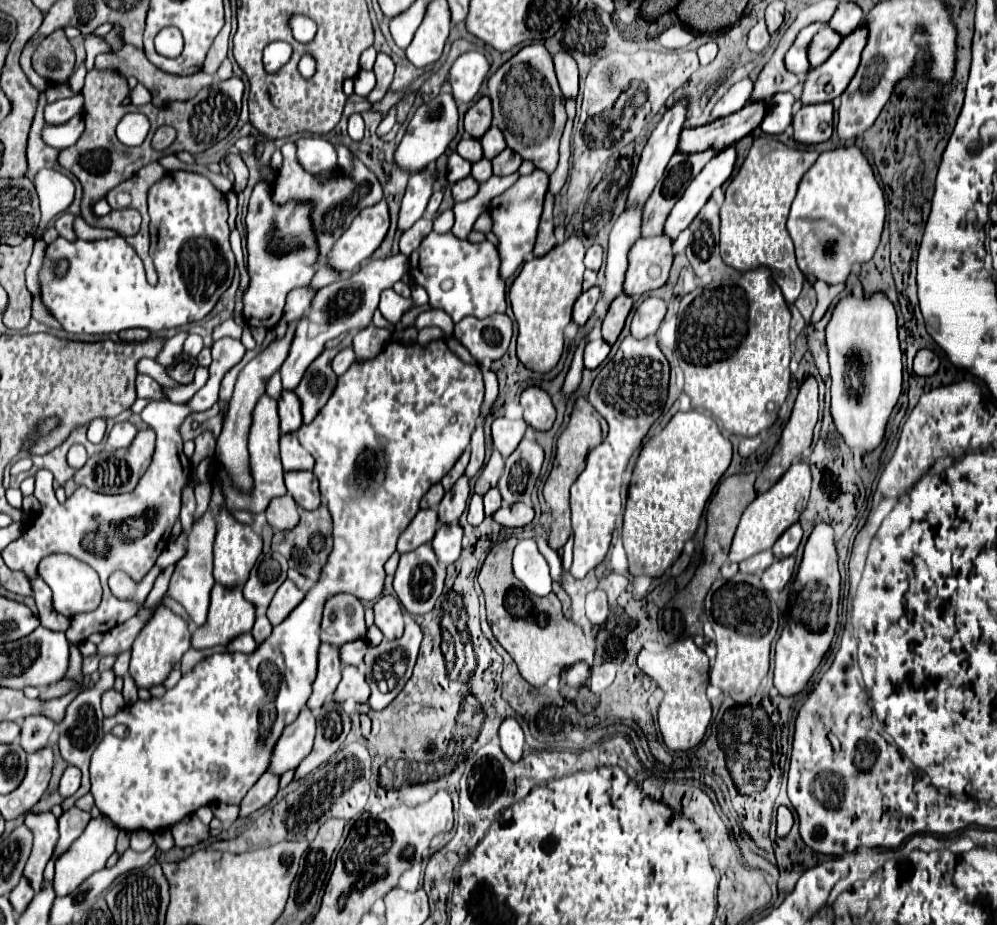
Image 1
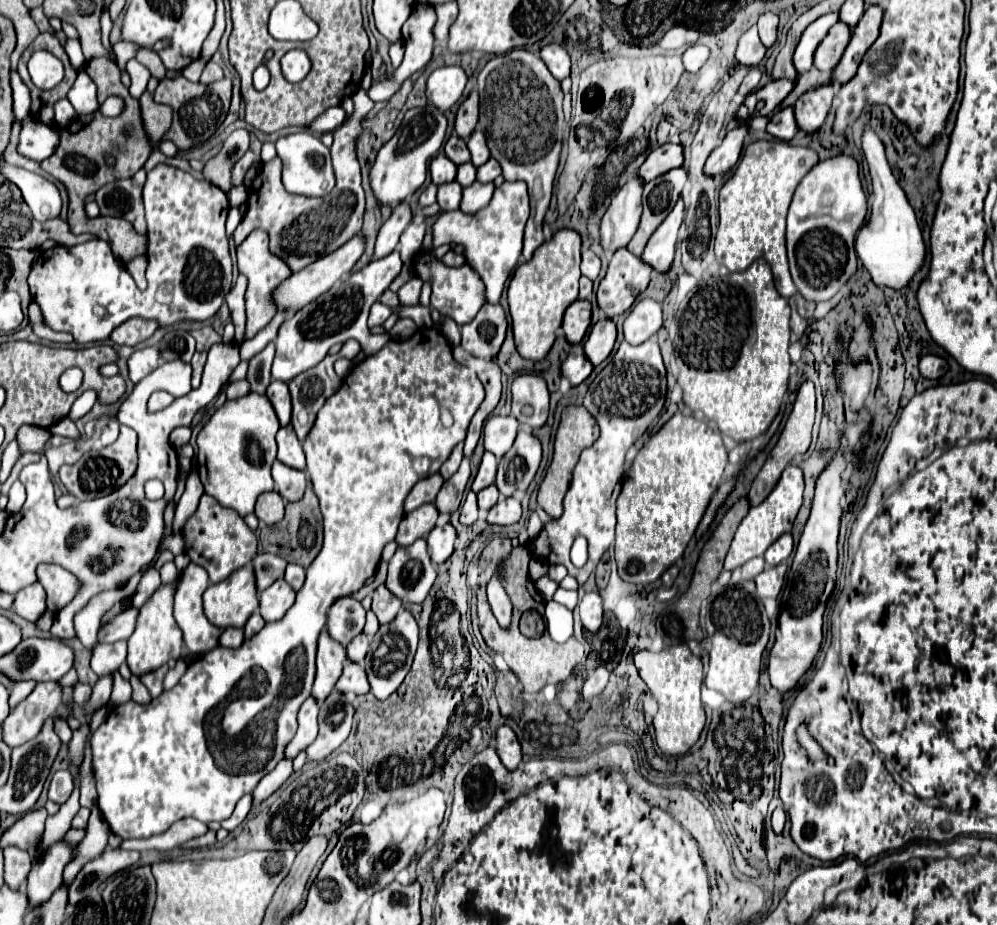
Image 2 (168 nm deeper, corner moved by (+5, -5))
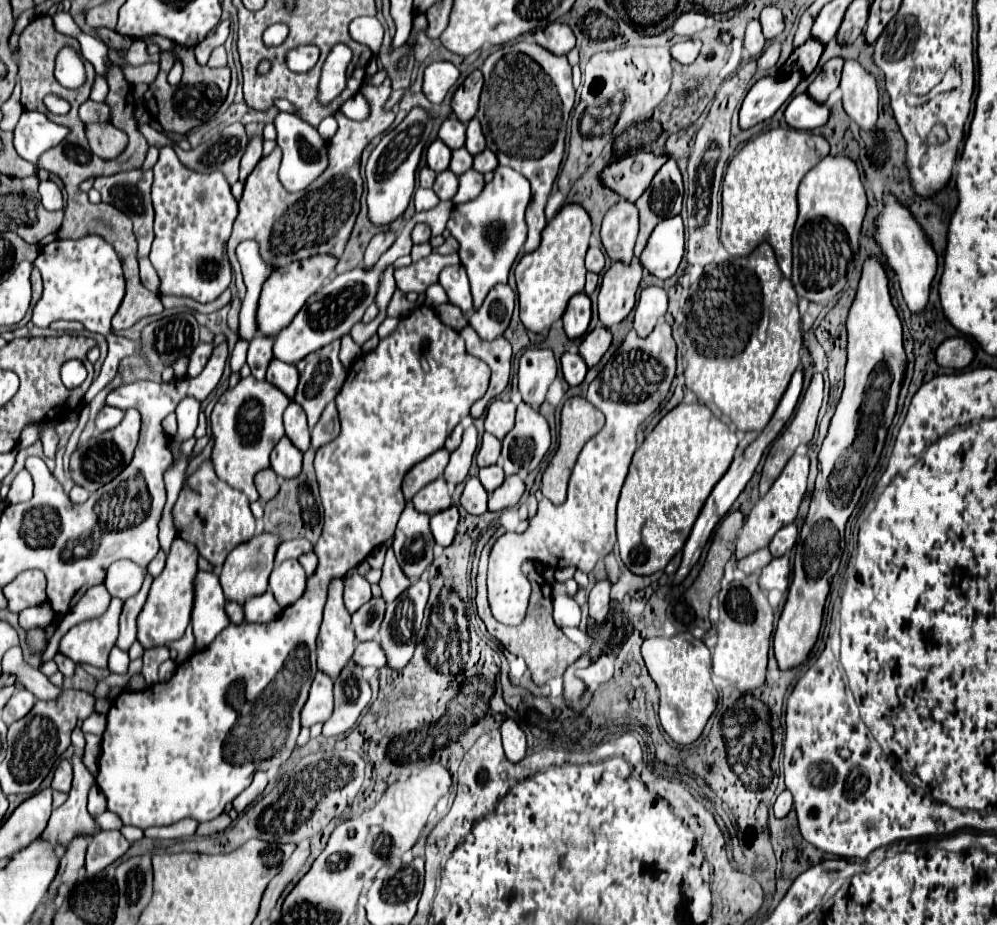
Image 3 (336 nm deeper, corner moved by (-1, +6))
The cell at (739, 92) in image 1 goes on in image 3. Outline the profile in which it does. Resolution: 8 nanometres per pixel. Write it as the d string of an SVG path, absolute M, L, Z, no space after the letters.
M771 41L769 47L763 51L763 55L757 59L759 69L763 69L763 71L771 69L777 63L779 55L781 55L781 41Z

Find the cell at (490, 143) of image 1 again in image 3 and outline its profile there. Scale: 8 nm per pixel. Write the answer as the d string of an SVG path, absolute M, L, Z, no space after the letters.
M471 119L467 123L467 139L465 139L465 149L471 155L477 155L481 151L485 151L485 137L481 133L481 125L477 119Z

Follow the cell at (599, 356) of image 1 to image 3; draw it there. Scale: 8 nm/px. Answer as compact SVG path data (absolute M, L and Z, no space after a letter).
M565 353L561 357L561 371L563 371L565 381L573 387L585 379L587 367L585 367L585 361L577 353Z

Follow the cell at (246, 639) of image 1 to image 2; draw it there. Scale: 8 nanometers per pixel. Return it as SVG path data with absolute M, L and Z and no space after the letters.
M227 628L219 636L219 646L223 646L223 648L239 648L243 644L243 640L245 640L243 630L239 630L239 628Z

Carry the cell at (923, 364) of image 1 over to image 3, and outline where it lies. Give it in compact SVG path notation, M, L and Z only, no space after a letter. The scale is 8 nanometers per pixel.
M951 337L939 345L935 357L941 367L963 369L975 359L975 345L967 337Z

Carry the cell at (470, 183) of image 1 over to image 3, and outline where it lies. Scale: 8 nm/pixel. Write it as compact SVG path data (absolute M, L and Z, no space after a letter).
M449 169L437 173L433 191L437 193L437 197L439 197L441 201L453 199L453 195L457 193L457 187L459 187L459 179L457 179L457 175L453 175Z

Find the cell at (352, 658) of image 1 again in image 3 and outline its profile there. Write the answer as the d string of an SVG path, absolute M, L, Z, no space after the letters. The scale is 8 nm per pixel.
M371 597L369 603L365 603L357 613L353 613L353 629L359 641L371 641L377 639L381 621L385 615L385 599L383 597Z

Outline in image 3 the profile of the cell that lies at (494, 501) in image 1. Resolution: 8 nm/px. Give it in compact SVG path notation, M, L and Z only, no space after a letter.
M489 465L489 467L481 467L479 469L479 481L489 493L495 491L503 483L503 477L505 475L503 475L501 465Z

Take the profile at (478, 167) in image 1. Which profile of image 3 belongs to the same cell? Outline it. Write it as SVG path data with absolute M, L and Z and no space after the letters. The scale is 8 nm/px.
M461 147L461 149L453 151L449 169L451 169L455 175L461 175L461 173L465 173L467 169L471 169L471 165L473 165L473 155L471 155L467 149L463 149L463 147Z

